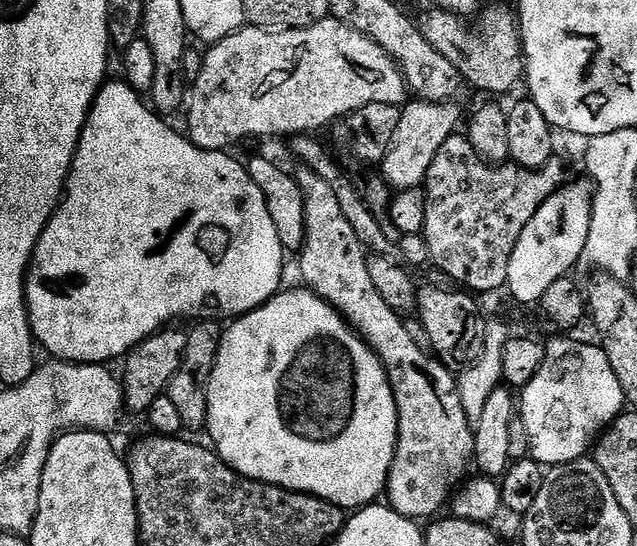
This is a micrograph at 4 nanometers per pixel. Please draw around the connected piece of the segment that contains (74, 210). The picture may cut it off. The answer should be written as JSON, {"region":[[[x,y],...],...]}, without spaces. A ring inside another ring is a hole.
{"region":[[[113,80],[105,81],[100,89],[100,95],[96,98],[96,102],[92,105],[92,111],[88,114],[88,123],[84,125],[84,132],[80,137],[80,146],[76,150],[76,159],[72,161],[72,172],[68,175],[68,184],[66,187],[66,197],[61,201],[60,206],[56,209],[56,214],[48,222],[48,227],[42,232],[42,236],[36,245],[36,252],[32,257],[32,265],[28,267],[28,276],[26,285],[28,288],[28,315],[31,318],[32,336],[36,339],[41,347],[44,346],[49,350],[53,359],[62,362],[75,362],[86,366],[98,366],[101,364],[112,364],[115,358],[123,359],[125,356],[132,353],[137,346],[143,346],[145,342],[157,337],[165,329],[167,322],[176,322],[179,318],[196,318],[192,320],[211,320],[214,322],[223,323],[224,318],[227,320],[235,320],[243,318],[249,314],[251,310],[257,310],[260,306],[265,306],[272,298],[281,293],[282,285],[280,281],[284,278],[284,257],[286,251],[282,240],[278,236],[278,228],[274,228],[274,220],[270,220],[270,208],[266,208],[266,196],[262,196],[262,188],[258,188],[258,184],[254,184],[252,177],[248,175],[248,167],[242,161],[239,162],[236,158],[231,158],[231,153],[223,150],[199,150],[191,138],[180,134],[176,130],[171,130],[167,126],[165,119],[157,114],[155,109],[141,95],[137,94],[136,89],[128,85],[127,81],[119,80],[120,82],[112,82]]]}

